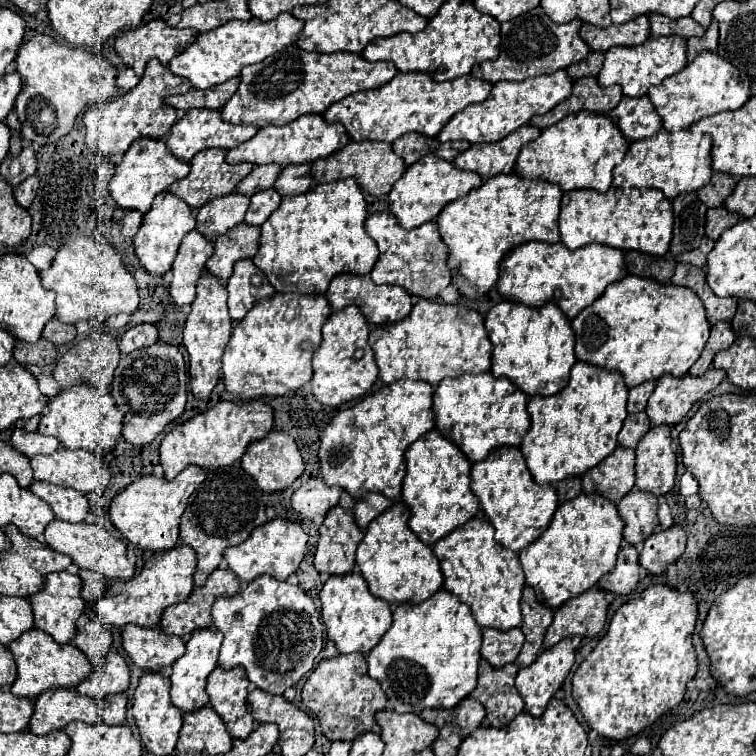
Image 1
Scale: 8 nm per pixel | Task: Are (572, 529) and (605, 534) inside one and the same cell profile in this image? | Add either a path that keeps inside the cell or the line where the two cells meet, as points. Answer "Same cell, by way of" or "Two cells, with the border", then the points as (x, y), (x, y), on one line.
Same cell, by way of (588, 531)

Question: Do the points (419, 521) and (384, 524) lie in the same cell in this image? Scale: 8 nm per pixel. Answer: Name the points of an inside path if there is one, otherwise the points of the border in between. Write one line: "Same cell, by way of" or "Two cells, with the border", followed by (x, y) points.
Two cells, with the border (399, 499), (409, 508), (410, 517), (408, 524), (413, 533), (423, 543), (432, 546)

